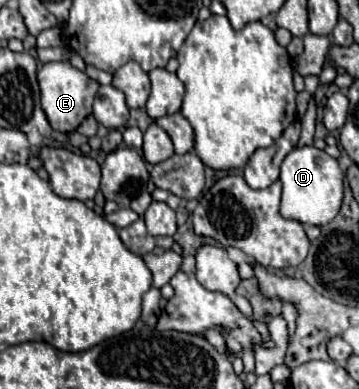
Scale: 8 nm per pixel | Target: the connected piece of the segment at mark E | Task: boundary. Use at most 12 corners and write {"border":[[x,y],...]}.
{"border":[[45,63],[41,105],[59,133],[91,113],[99,83],[71,63]]}

